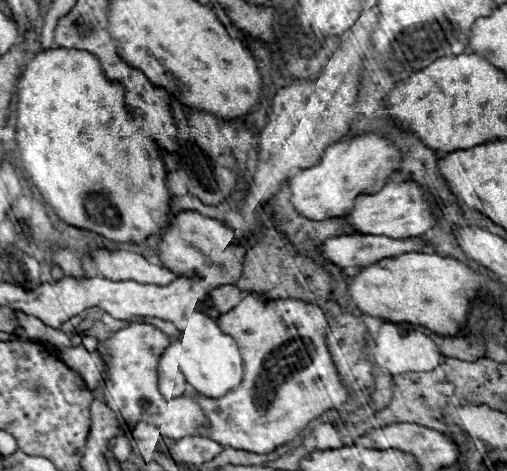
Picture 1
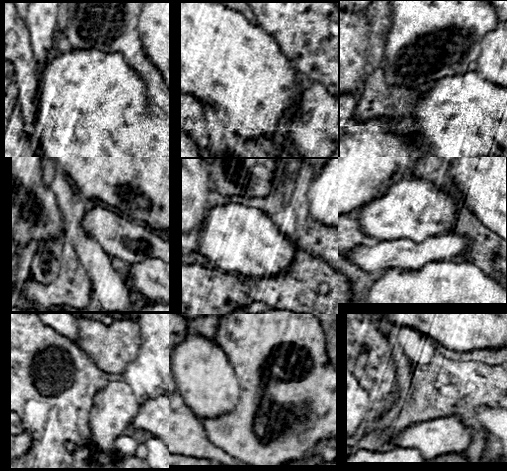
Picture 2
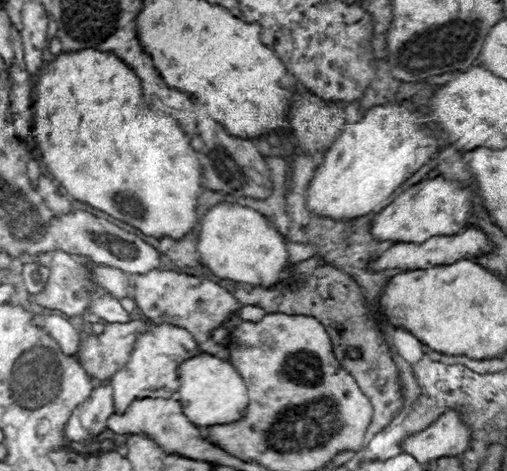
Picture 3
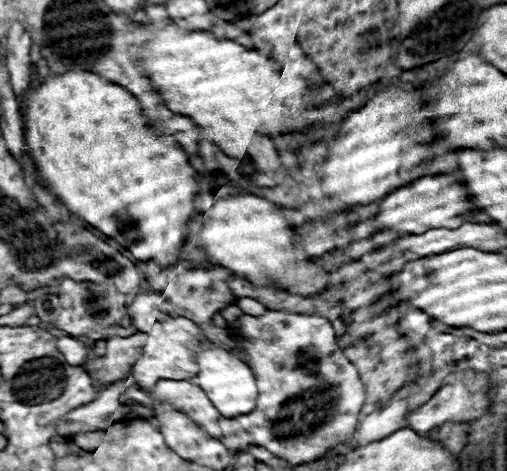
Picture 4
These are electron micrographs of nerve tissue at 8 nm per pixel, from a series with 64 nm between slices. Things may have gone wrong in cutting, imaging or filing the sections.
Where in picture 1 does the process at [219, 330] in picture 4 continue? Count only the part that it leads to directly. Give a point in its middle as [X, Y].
[186, 302]

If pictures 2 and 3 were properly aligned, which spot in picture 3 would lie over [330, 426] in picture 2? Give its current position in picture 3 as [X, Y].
[347, 432]

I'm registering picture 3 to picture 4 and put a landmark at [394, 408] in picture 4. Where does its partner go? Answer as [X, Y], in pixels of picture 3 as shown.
[397, 430]

